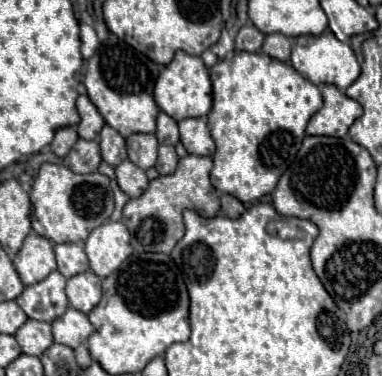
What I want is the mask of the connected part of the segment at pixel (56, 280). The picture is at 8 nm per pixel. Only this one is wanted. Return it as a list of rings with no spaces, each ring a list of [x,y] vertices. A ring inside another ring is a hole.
[[[52,271],[46,279],[24,287],[16,303],[30,319],[52,323],[68,307],[66,277],[62,277],[58,271]]]

